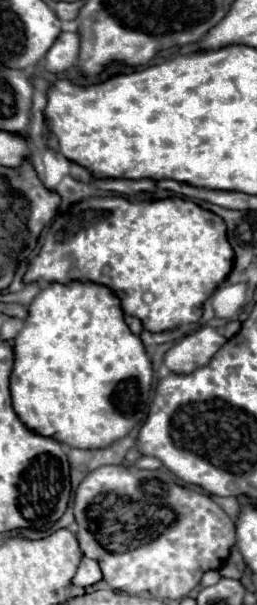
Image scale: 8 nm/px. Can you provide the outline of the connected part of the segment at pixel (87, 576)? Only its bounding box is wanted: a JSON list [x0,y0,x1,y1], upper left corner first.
[73,557,103,587]

